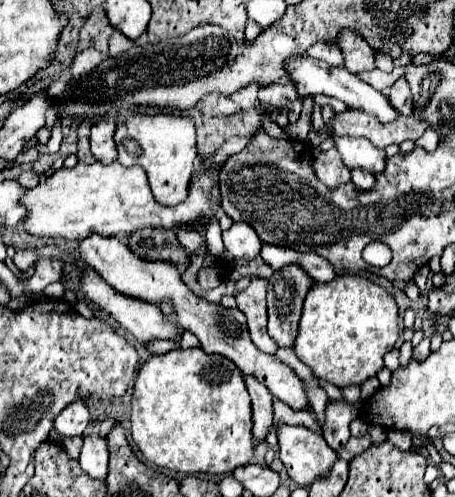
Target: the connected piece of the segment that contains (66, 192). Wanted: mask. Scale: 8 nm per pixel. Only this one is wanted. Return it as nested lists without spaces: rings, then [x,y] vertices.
[[[95,161],[91,165],[77,163],[73,169],[63,167],[41,179],[37,187],[27,189],[21,197],[21,205],[27,209],[23,219],[25,231],[35,237],[63,237],[81,241],[91,233],[103,237],[127,237],[129,233],[145,227],[173,229],[177,223],[193,223],[195,231],[205,233],[205,227],[213,217],[211,199],[219,169],[221,167],[209,171],[205,165],[201,165],[191,181],[189,197],[175,207],[163,207],[153,199],[147,175],[137,165],[123,167],[119,161],[111,165]]]

